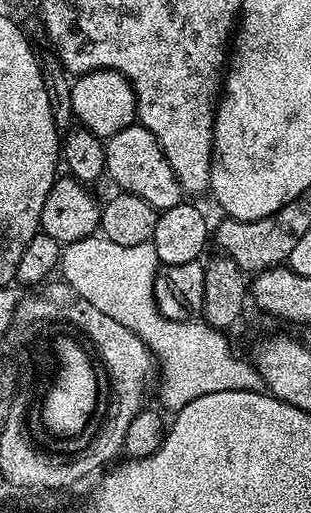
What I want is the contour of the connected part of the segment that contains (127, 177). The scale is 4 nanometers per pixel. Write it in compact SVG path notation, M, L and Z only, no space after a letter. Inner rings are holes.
M135 124L116 132L105 143L106 174L115 182L119 191L140 196L140 200L148 200L155 210L161 212L172 208L183 201L182 185L172 172L172 164L164 156L156 136L148 132L141 124Z

